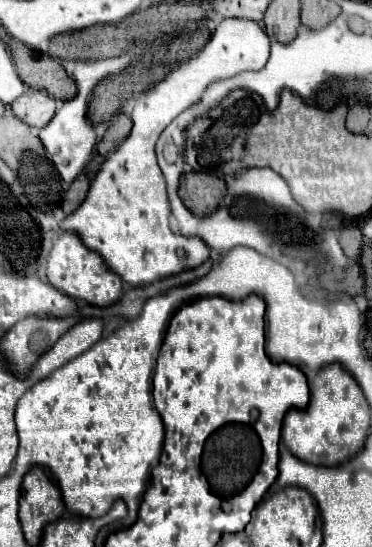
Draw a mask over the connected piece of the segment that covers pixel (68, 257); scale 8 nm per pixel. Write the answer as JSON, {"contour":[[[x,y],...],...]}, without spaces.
{"contour":[[[64,231],[60,233],[60,237],[56,239],[50,251],[46,275],[48,275],[48,281],[56,289],[68,293],[74,299],[90,303],[90,305],[106,307],[106,305],[116,303],[122,295],[122,279],[116,273],[110,273],[106,269],[106,263],[102,263],[102,259],[98,257],[98,253],[86,249],[86,245],[78,241],[76,233],[64,233]]]}

